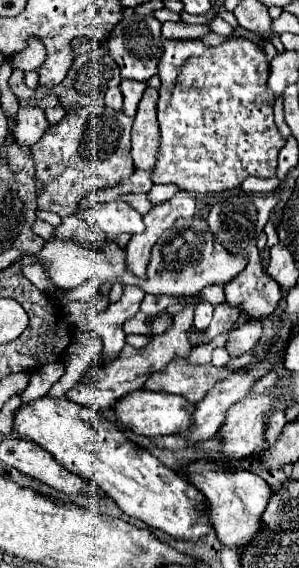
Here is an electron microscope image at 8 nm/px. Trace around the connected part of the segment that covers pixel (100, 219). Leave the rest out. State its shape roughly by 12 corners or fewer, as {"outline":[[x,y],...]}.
{"outline":[[115,199],[87,211],[87,223],[109,237],[141,233],[143,215]]}

